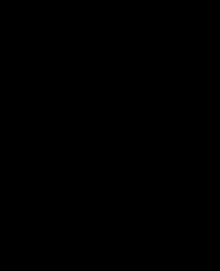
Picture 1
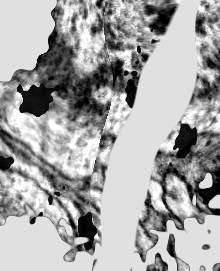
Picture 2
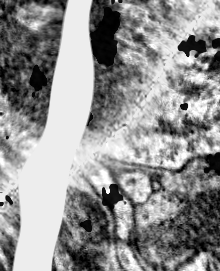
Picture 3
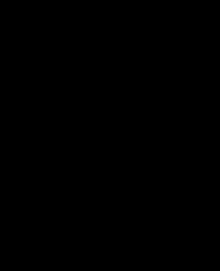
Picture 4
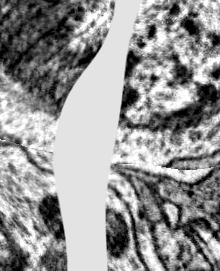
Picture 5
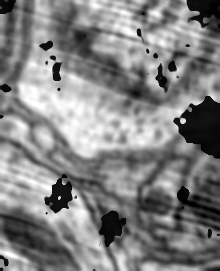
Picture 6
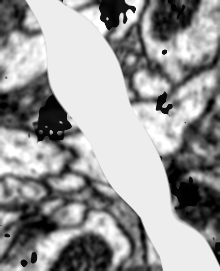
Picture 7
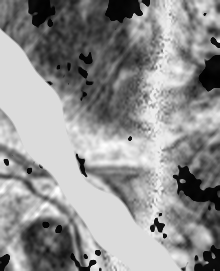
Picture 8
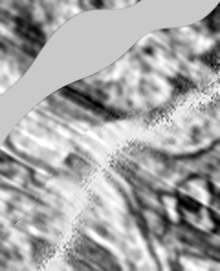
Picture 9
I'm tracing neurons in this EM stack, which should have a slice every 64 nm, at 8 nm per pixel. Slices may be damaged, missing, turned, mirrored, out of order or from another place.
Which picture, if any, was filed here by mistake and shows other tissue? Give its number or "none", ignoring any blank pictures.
7

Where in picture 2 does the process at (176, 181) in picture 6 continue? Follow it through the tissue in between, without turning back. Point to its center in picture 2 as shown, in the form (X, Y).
(181, 205)

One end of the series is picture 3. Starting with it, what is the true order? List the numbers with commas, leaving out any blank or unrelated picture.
3, 8, 5, 2, 9, 6

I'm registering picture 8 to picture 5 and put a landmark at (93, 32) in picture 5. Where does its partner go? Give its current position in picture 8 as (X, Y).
(147, 27)

